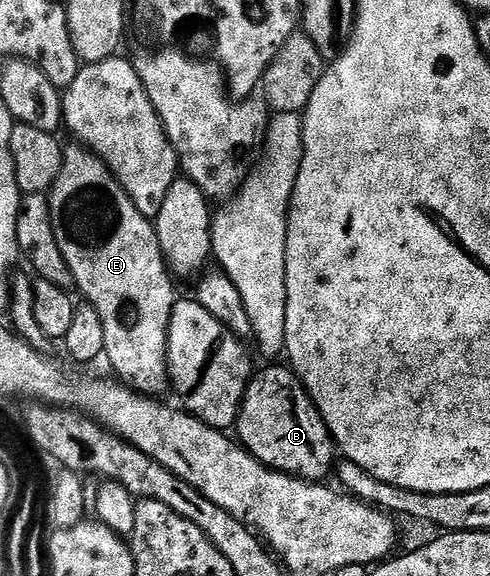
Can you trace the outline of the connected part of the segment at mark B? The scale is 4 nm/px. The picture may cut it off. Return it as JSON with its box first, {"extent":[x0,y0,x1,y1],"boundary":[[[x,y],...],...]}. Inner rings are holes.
{"extent":[233,363,337,483],"boundary":[[[271,363],[268,369],[263,369],[254,374],[252,376],[251,381],[247,384],[247,390],[243,395],[243,401],[240,403],[239,407],[239,417],[236,418],[235,424],[233,426],[234,432],[239,432],[237,434],[237,440],[240,445],[243,446],[244,449],[247,450],[248,453],[252,453],[255,458],[263,465],[267,465],[270,469],[275,469],[278,473],[287,473],[290,477],[299,477],[303,481],[313,481],[316,483],[322,482],[324,480],[323,477],[327,472],[332,472],[333,466],[337,461],[337,446],[335,444],[334,439],[331,437],[331,432],[329,431],[329,427],[325,423],[325,419],[319,414],[319,409],[313,403],[313,399],[307,394],[307,389],[304,387],[303,382],[300,381],[299,376],[295,373],[294,369],[288,367],[286,364],[283,365],[275,365],[279,363]]]}

